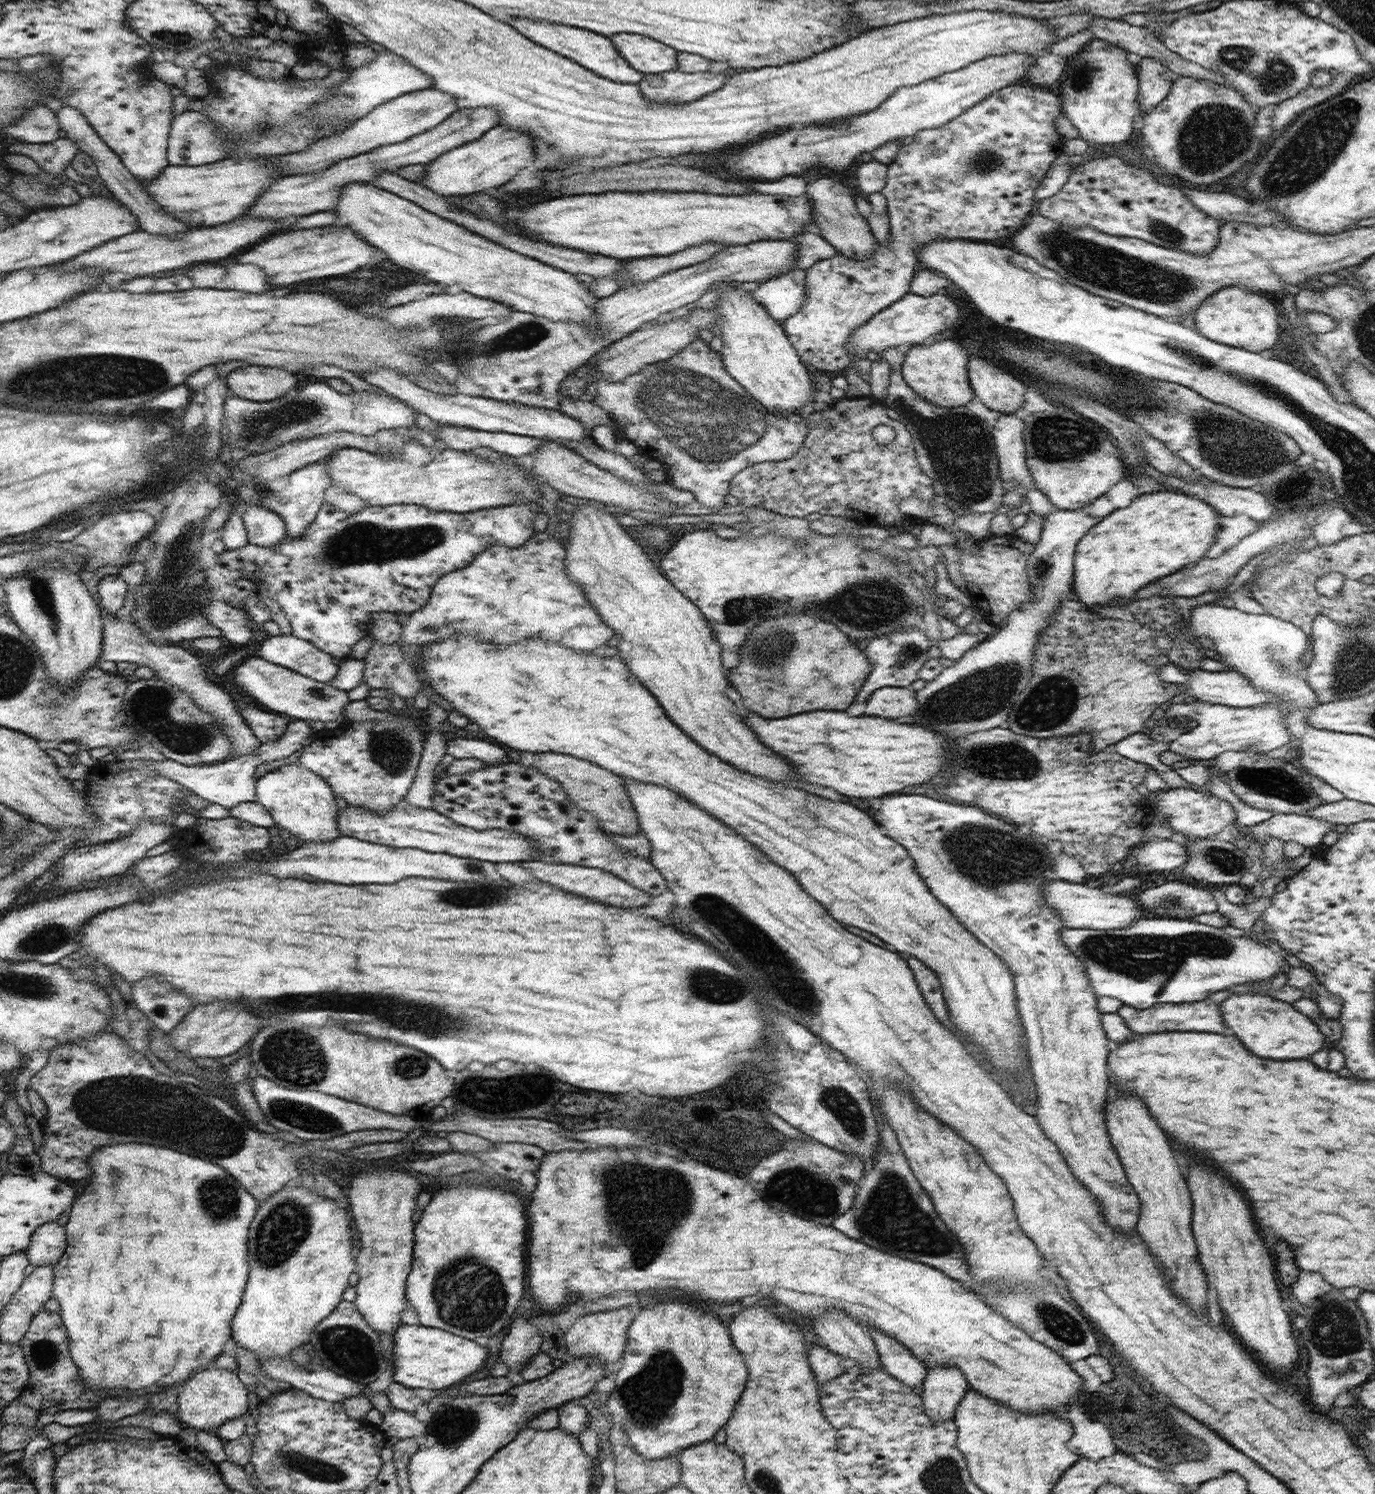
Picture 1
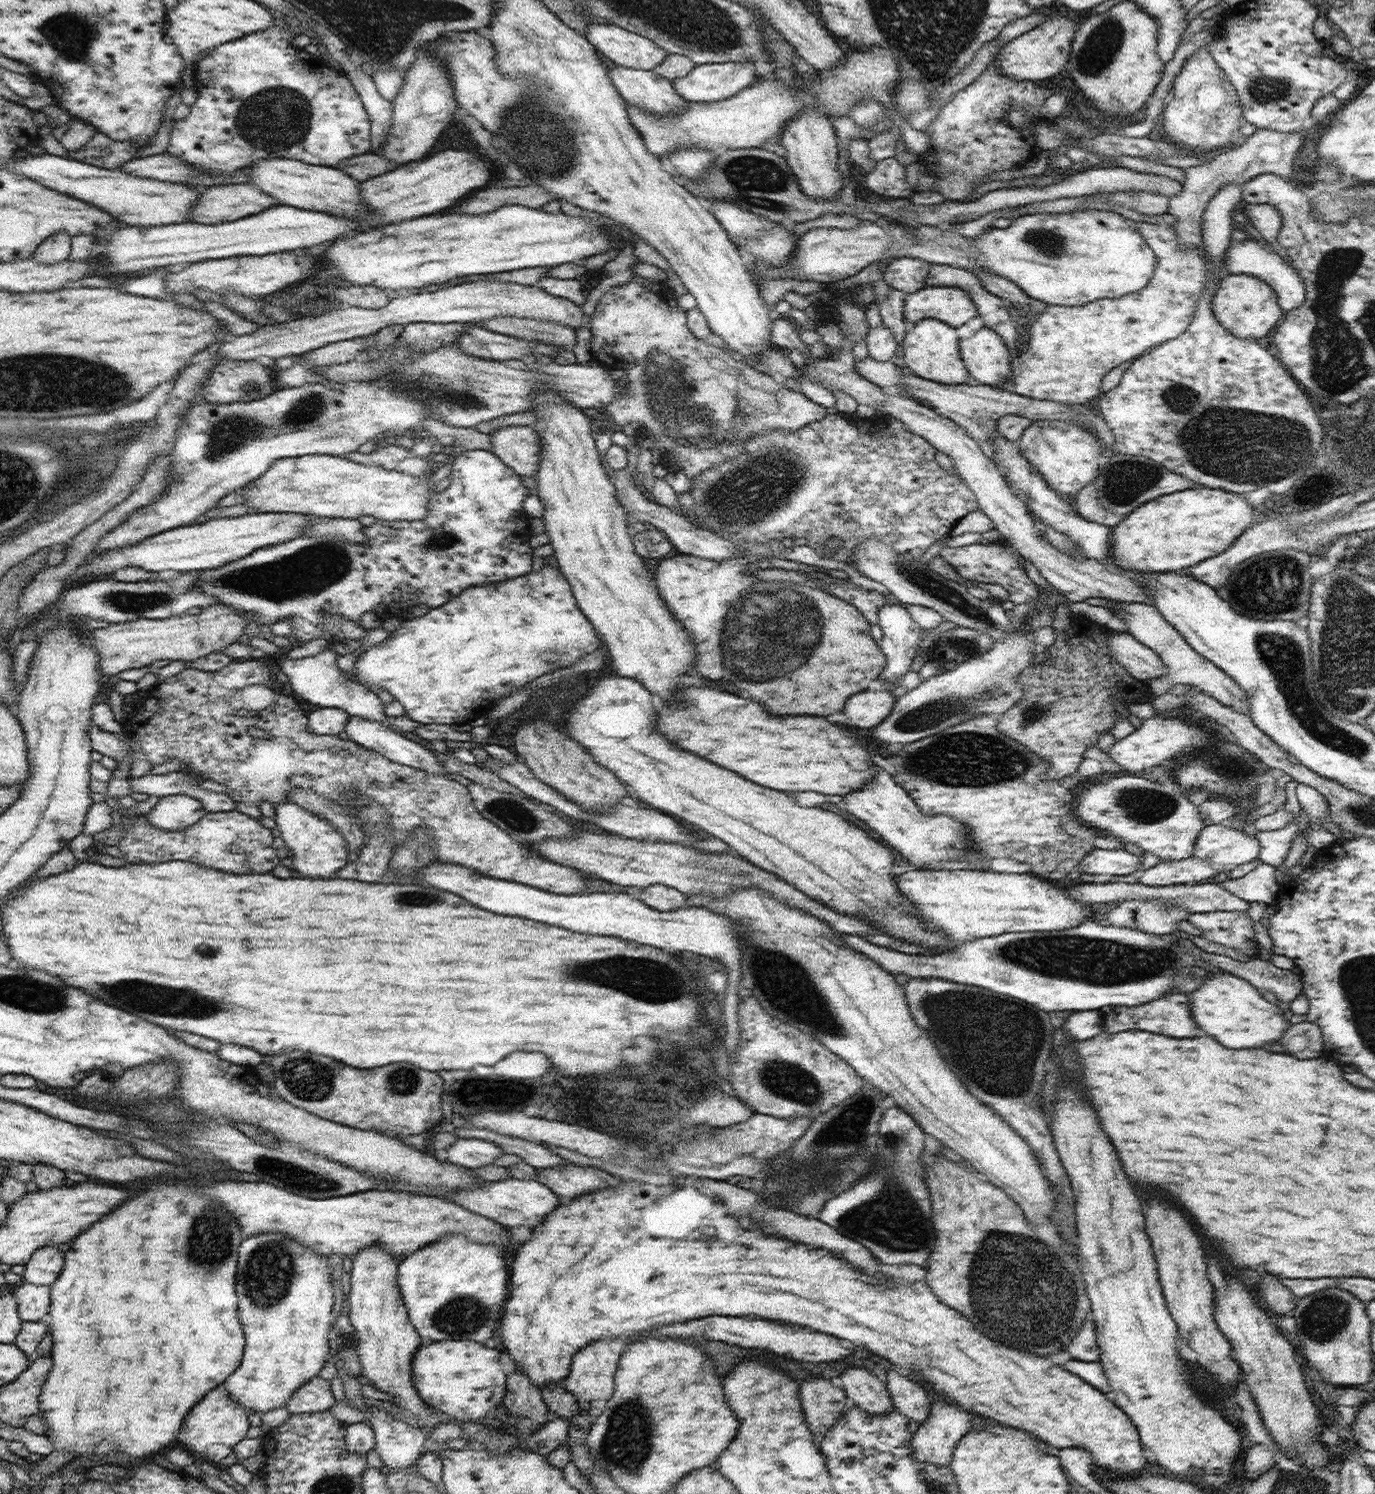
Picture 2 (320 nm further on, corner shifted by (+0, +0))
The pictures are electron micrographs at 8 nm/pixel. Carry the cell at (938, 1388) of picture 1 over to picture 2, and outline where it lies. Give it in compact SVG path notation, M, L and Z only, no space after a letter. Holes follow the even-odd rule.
M937 1396L932 1400L928 1420L924 1424L920 1424L919 1429L913 1434L912 1456L926 1465L949 1466L958 1442L971 1430L973 1416L974 1413L963 1410L960 1405L950 1403L950 1401Z

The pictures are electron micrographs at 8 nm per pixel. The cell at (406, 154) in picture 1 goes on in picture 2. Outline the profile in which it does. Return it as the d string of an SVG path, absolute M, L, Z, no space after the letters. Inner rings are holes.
M250 184L210 186L198 196L192 220L200 224L232 222L236 218L258 214L270 206L276 206L276 200Z

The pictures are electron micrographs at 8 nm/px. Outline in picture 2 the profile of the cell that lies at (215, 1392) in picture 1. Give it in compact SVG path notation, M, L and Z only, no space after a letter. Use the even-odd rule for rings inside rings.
M218 1385L214 1390L207 1392L187 1414L180 1427L177 1442L183 1444L197 1458L205 1458L208 1463L218 1468L228 1468L237 1462L233 1448L247 1436L249 1428L250 1422L245 1408L239 1402L234 1402L229 1397L229 1392Z

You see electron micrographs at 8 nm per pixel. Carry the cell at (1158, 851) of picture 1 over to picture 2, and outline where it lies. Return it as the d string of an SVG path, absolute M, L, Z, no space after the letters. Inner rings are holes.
M1094 848L1077 864L1081 873L1106 874L1109 877L1136 874L1140 857L1124 850L1100 850Z

